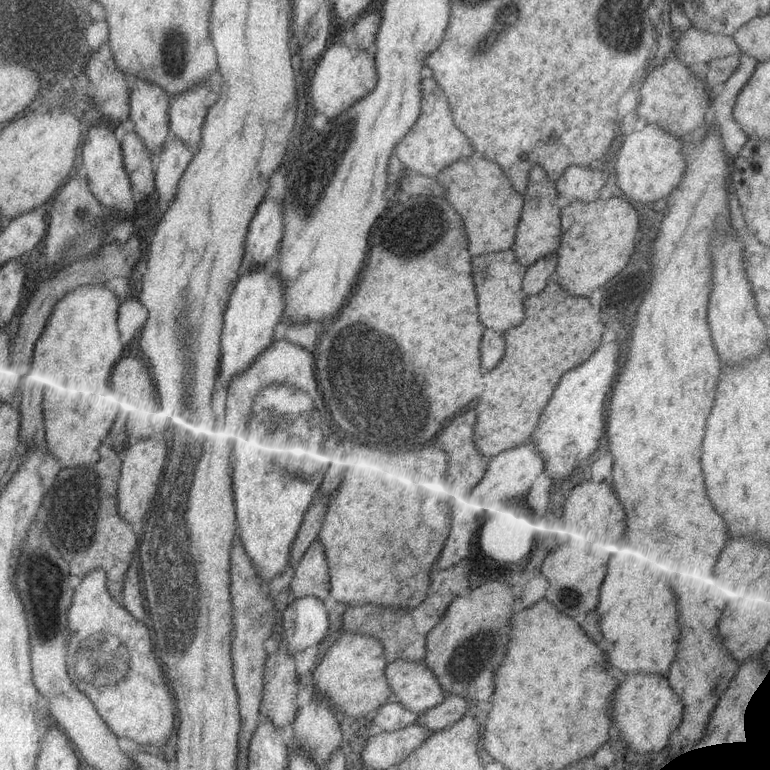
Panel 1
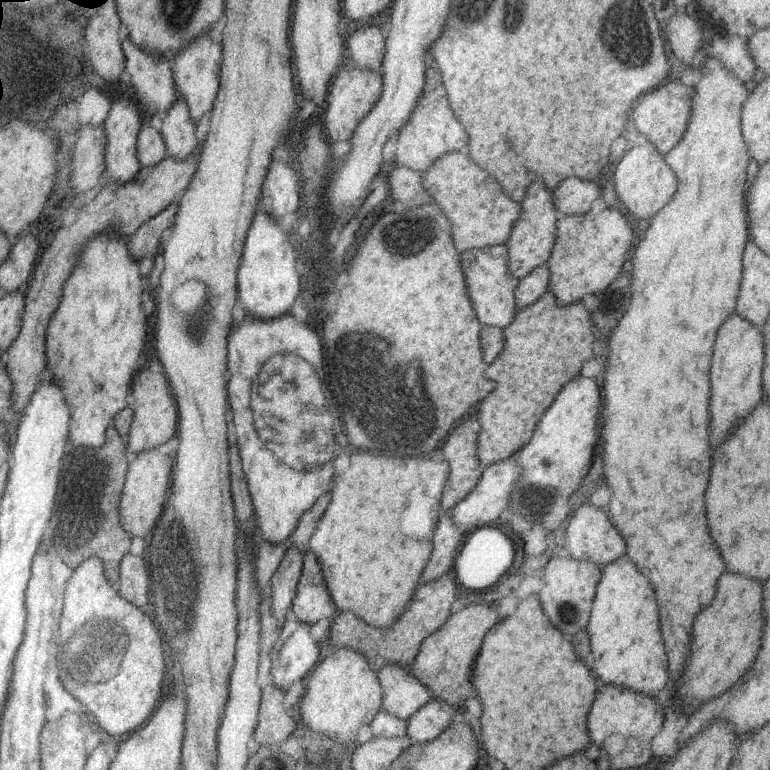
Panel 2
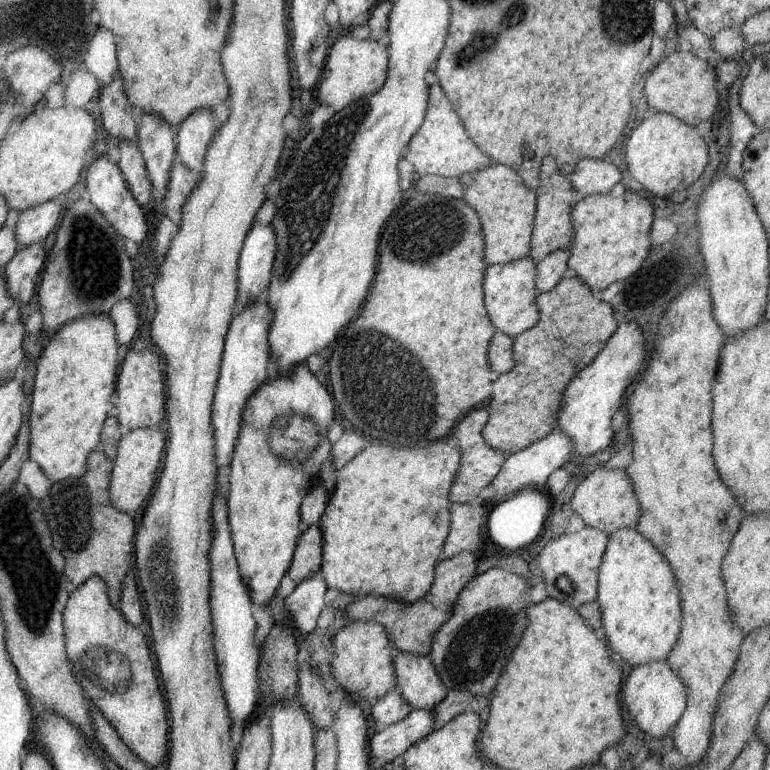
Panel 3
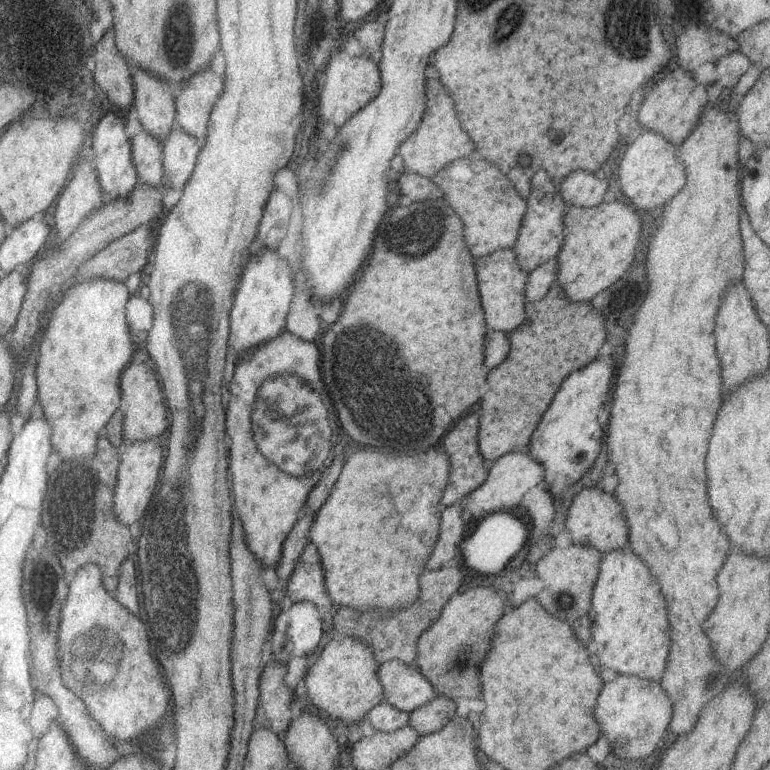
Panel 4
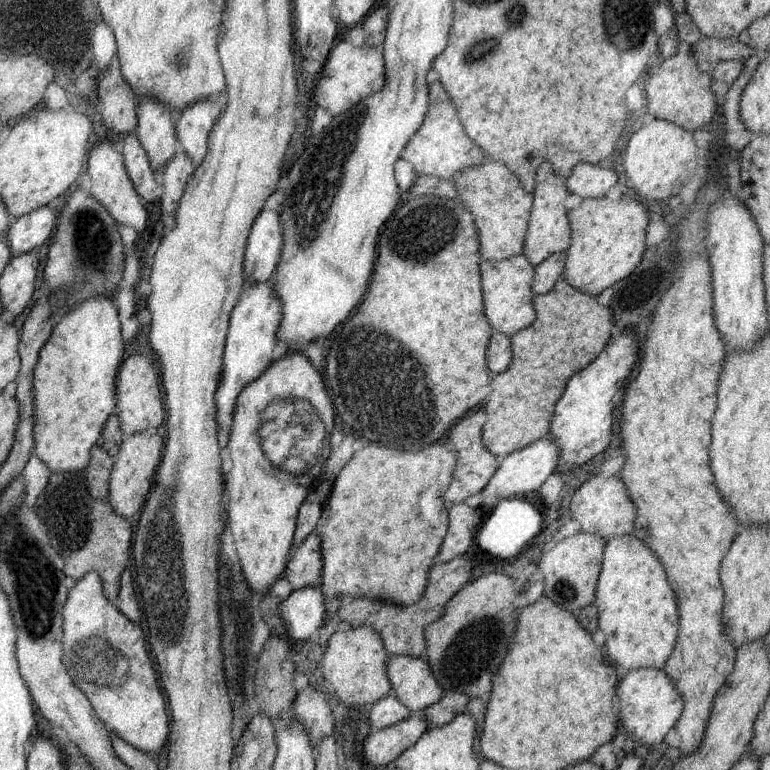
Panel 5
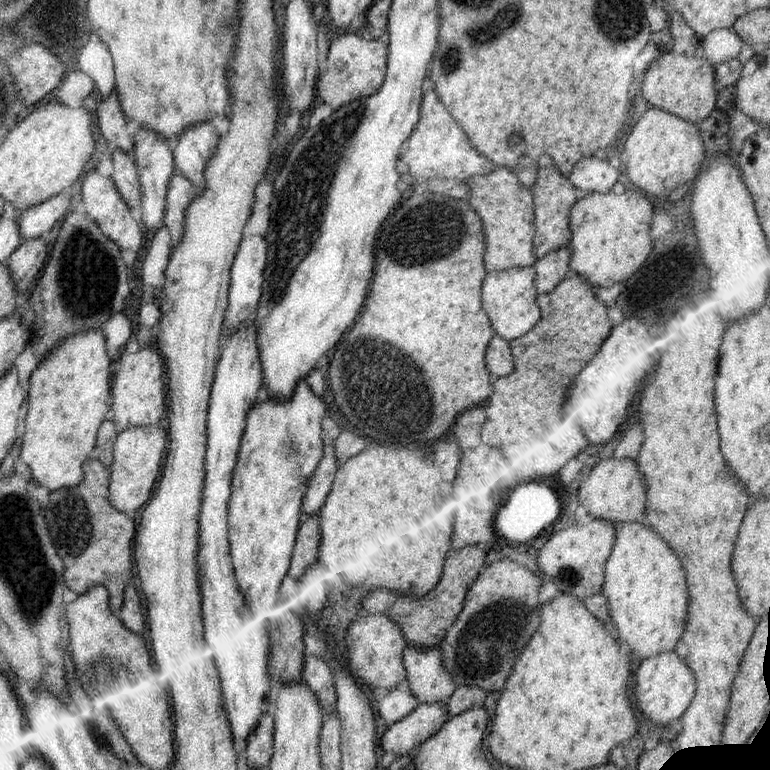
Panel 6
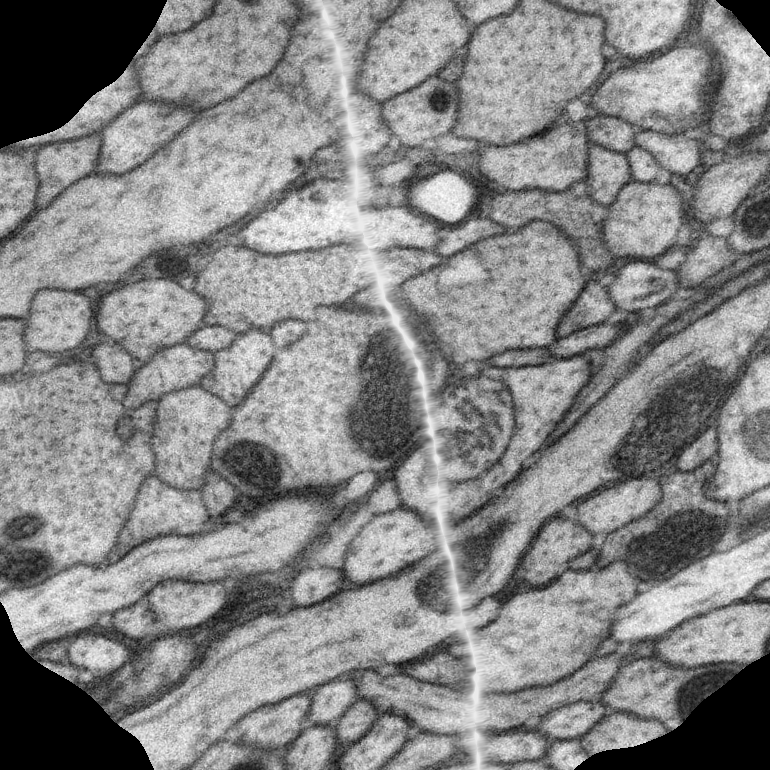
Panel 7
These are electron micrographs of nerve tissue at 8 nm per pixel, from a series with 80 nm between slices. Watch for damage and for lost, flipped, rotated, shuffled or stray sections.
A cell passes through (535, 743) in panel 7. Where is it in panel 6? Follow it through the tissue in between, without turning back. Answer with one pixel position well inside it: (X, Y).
(39, 220)

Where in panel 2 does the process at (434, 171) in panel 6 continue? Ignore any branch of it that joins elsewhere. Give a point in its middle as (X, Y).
(433, 131)

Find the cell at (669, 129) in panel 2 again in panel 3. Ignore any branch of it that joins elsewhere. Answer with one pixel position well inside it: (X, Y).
(682, 85)

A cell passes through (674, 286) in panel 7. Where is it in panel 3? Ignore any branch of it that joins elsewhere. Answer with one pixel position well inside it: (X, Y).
(309, 599)

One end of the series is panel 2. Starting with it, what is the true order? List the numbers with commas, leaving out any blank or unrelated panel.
2, 7, 4, 1, 5, 3, 6

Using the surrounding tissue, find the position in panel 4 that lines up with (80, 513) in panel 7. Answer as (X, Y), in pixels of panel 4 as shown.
(485, 70)

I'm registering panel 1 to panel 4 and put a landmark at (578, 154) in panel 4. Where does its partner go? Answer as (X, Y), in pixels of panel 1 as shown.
(572, 152)

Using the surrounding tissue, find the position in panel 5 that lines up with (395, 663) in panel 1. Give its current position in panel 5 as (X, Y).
(389, 661)

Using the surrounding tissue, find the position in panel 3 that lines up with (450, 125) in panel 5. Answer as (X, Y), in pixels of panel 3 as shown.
(450, 125)

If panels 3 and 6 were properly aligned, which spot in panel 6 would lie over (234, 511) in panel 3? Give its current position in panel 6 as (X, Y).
(230, 514)

